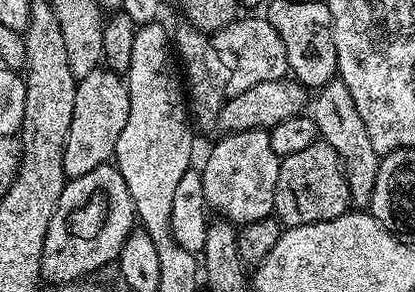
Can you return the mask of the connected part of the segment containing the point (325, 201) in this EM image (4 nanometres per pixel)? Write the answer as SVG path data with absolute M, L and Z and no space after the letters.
M317 141L298 153L289 153L280 158L274 214L279 215L283 225L300 227L321 221L333 221L347 214L351 206L349 181L345 177L341 157L337 149L333 149L333 145Z

